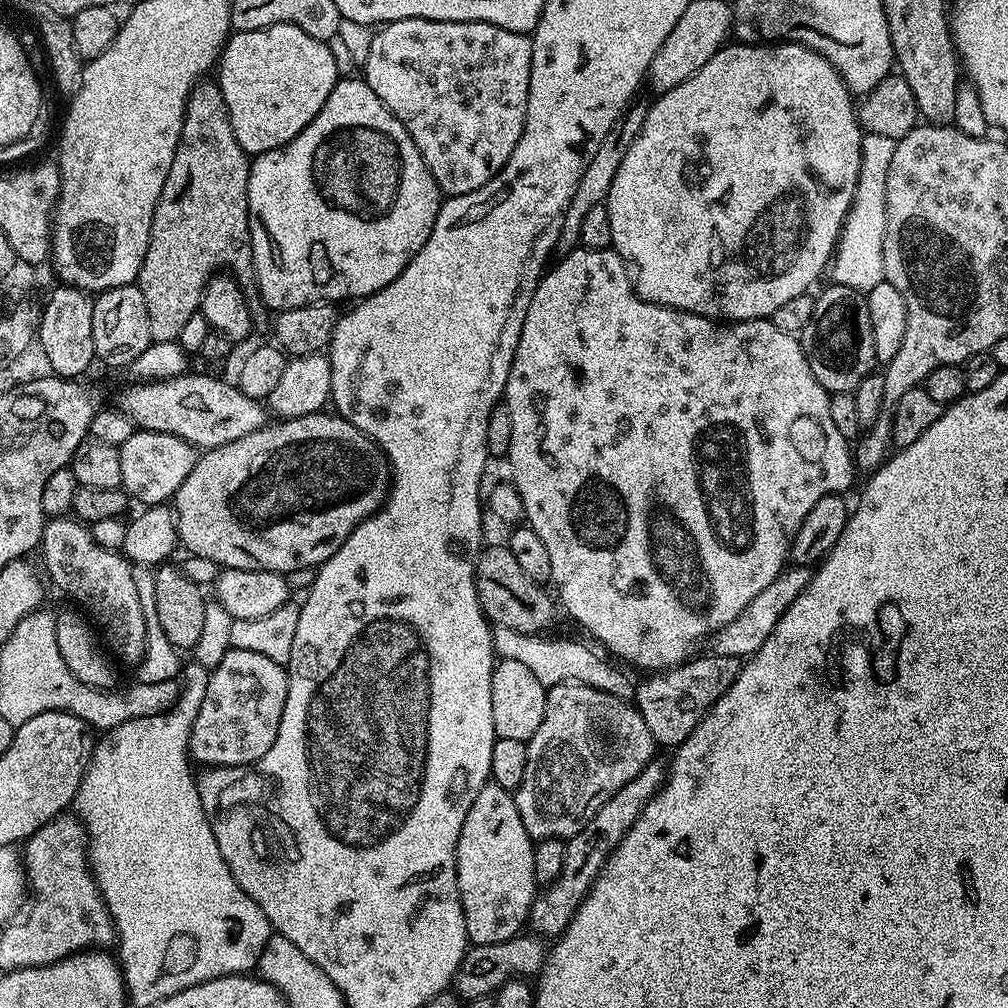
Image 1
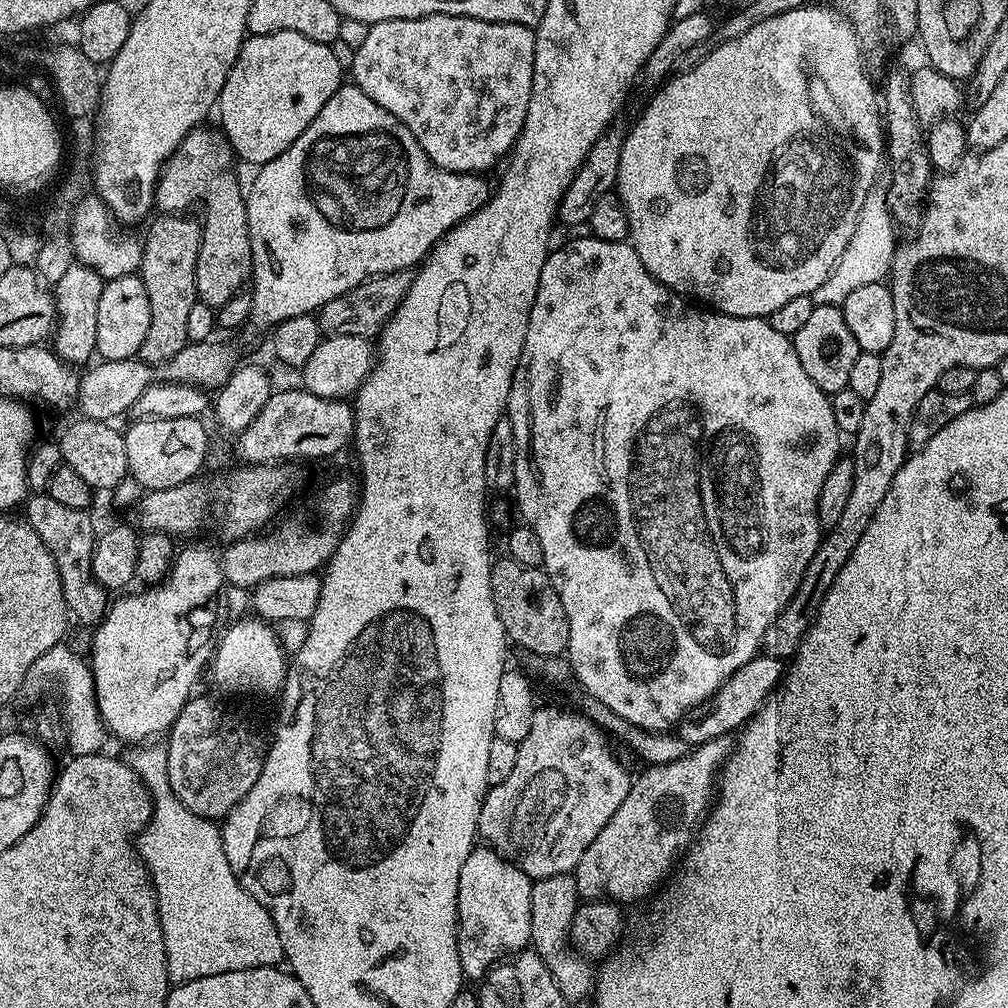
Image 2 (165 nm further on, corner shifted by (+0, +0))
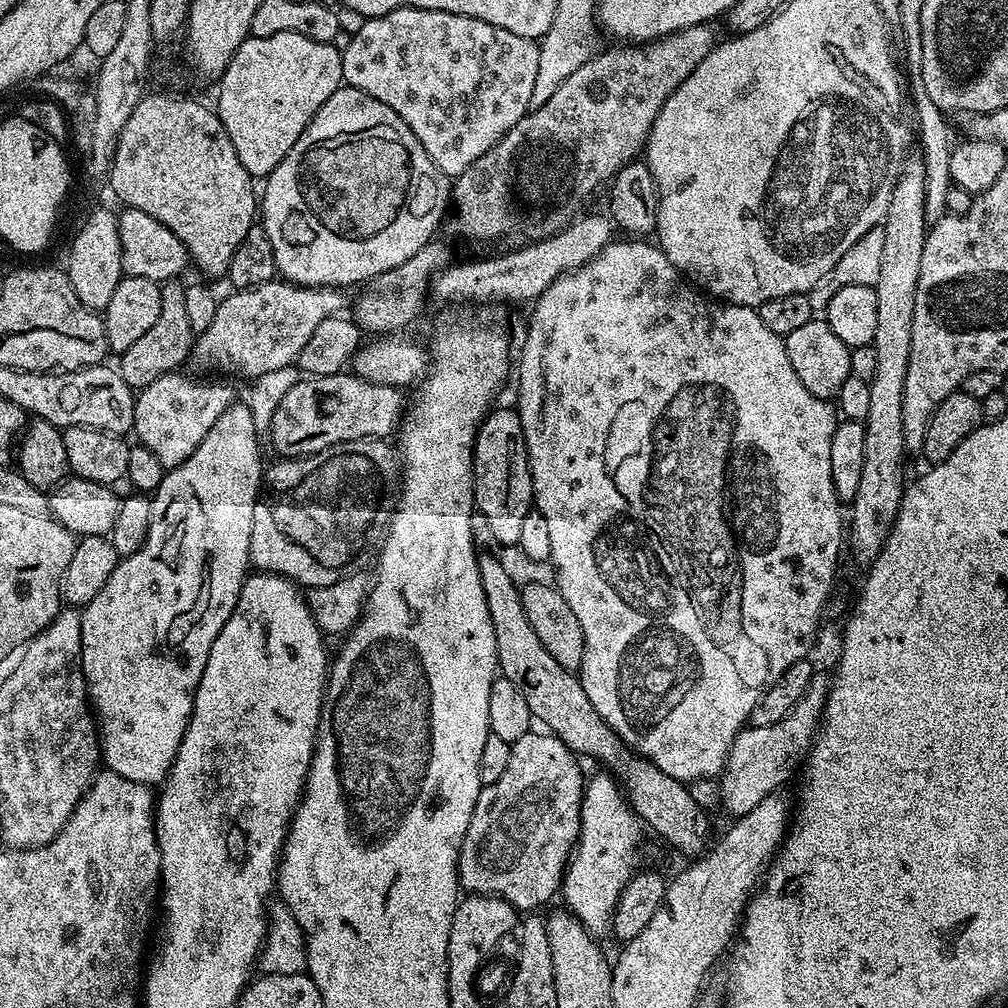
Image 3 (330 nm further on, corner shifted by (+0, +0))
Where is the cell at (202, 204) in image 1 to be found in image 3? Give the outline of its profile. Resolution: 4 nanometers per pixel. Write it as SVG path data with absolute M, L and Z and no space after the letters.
M164 282L160 284L162 294L162 310L158 310L158 322L130 346L130 350L119 353L118 371L120 377L134 390L150 386L150 382L158 382L166 374L177 371L184 359L194 352L194 333L190 326L186 311L185 285L180 282Z

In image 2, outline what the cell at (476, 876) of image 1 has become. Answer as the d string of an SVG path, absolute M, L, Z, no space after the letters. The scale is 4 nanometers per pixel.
M487 846L473 847L472 852L466 858L466 862L462 865L462 874L458 878L458 906L456 907L456 941L458 942L458 962L462 966L462 974L465 981L479 982L488 975L488 972L494 965L505 959L509 954L515 954L521 950L527 949L530 944L530 894L532 893L533 881L527 874L520 869L517 864L511 864L505 860L500 853L495 852Z

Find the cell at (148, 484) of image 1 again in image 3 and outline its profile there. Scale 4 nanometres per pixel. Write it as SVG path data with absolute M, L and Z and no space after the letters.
M177 370L158 378L158 382L150 382L150 386L139 389L135 393L134 422L132 432L135 439L164 469L177 468L186 458L202 446L202 438L210 434L210 426L218 422L222 412L237 399L236 392L228 384L216 380L213 384L203 384L200 380L191 380Z

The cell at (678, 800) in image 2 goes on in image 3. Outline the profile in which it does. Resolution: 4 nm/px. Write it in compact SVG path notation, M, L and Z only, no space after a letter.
M816 670L808 691L784 718L770 726L745 726L736 735L728 751L728 763L719 781L720 796L724 799L724 808L729 812L729 817L750 814L750 810L754 810L754 806L758 806L762 798L779 793L780 787L791 778L792 771L795 768L797 771L802 757L816 739L831 688L832 676Z

